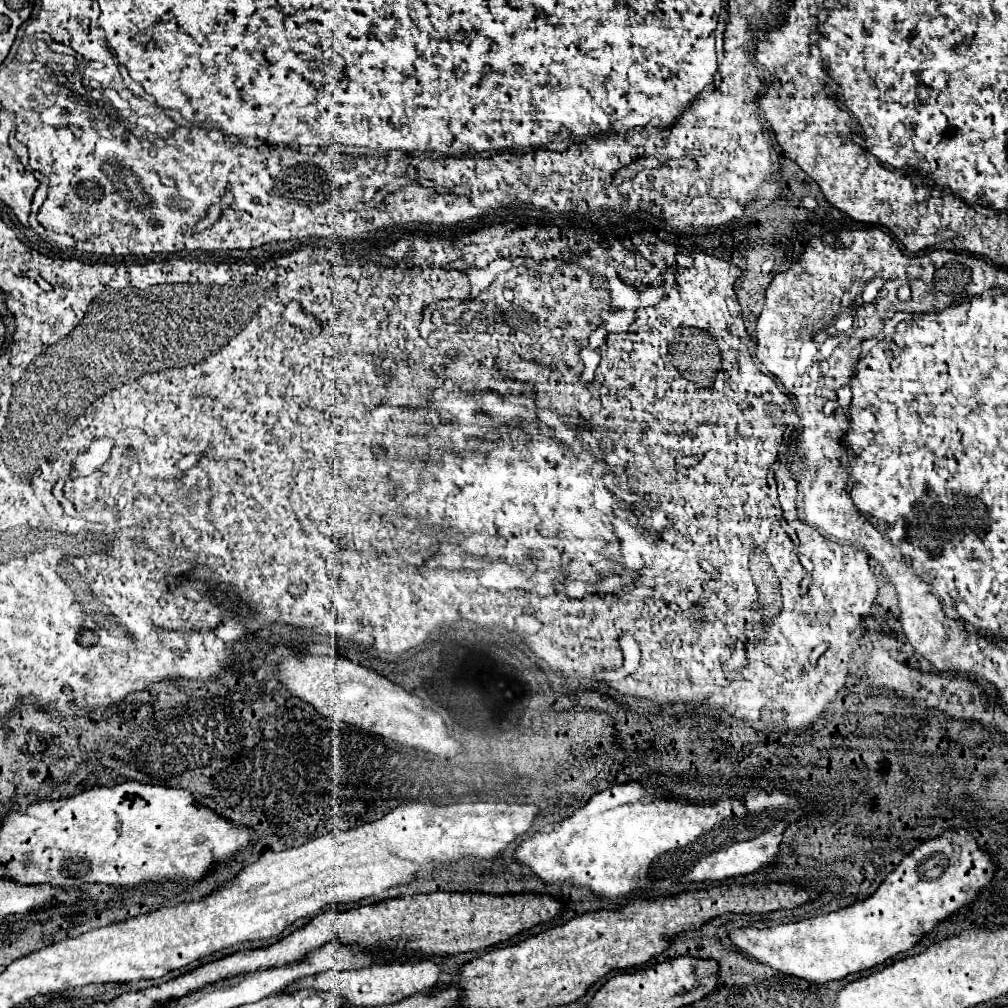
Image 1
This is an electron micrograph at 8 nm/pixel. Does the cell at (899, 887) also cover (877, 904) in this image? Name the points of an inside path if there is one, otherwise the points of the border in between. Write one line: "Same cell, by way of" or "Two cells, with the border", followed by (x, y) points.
Same cell, by way of (890, 896)

